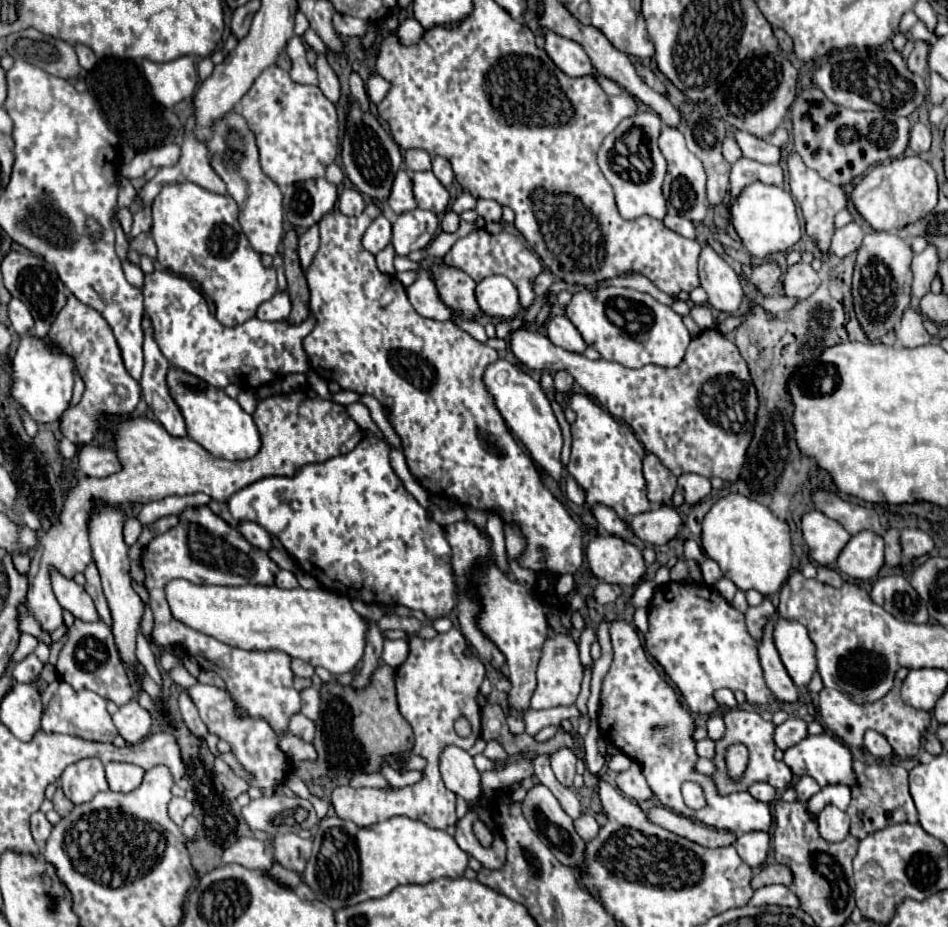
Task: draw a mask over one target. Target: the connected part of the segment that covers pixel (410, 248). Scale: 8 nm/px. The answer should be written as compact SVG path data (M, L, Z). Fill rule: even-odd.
M409 210L399 214L393 220L393 238L391 244L395 254L409 256L415 250L423 250L431 240L439 226L439 218L429 210Z

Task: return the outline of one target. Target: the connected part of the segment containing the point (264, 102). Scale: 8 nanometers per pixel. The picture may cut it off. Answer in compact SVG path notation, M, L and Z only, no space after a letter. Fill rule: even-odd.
M279 66L265 68L249 92L241 98L241 116L257 136L263 172L277 184L287 186L309 178L323 178L325 168L337 156L337 112L319 86L303 86L291 80Z

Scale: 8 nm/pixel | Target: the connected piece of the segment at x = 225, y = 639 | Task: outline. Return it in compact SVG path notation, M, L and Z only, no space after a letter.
M177 578L165 584L165 596L175 620L235 648L259 650L259 652L281 650L291 658L301 658L305 662L311 662L311 666L323 666L333 676L351 672L355 664L363 658L367 620L353 610L351 600L347 596L325 588L285 590L277 586L209 586Z

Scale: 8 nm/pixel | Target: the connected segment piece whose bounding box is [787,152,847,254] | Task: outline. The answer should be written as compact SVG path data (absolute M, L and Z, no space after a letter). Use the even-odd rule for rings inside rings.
M793 152L787 162L789 162L789 186L791 186L791 194L793 194L793 198L801 206L803 218L807 222L807 234L815 240L815 244L819 246L819 250L823 254L829 254L831 236L835 232L833 218L835 218L835 214L839 210L843 210L847 206L847 196L843 194L843 190L839 186L833 186L831 182L825 182L815 170L807 168L805 162L801 160L801 156L797 152Z

